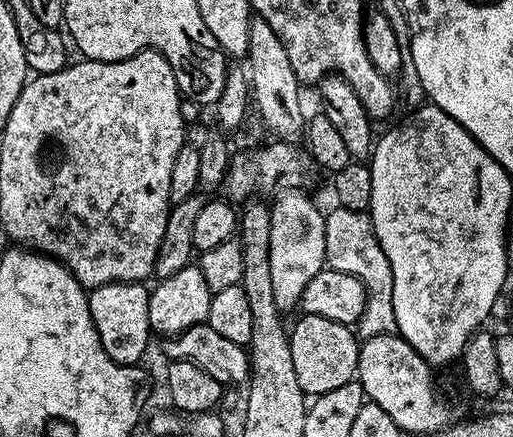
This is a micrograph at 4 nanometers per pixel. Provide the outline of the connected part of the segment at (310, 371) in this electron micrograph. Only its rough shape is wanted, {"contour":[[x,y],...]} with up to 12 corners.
{"contour":[[305,313],[290,329],[298,387],[315,399],[354,380],[349,326]]}

